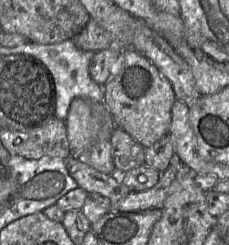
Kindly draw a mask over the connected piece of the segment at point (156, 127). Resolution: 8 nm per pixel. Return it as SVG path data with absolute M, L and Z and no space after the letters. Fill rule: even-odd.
M133 48L122 51L121 66L103 85L104 104L117 127L123 129L144 148L165 136L171 123L171 109L176 97L171 83L141 53Z

